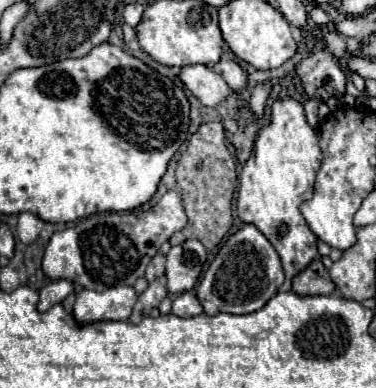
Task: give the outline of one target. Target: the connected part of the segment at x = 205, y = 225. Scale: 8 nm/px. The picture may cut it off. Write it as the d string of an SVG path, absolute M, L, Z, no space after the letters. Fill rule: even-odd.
M205 123L201 125L189 139L187 149L181 153L177 161L175 179L181 189L183 207L189 217L189 223L183 231L175 233L169 243L179 245L187 239L197 239L205 245L207 251L219 247L231 227L231 197L237 185L237 171L235 161L229 155L225 141L223 141L223 127L221 123Z

